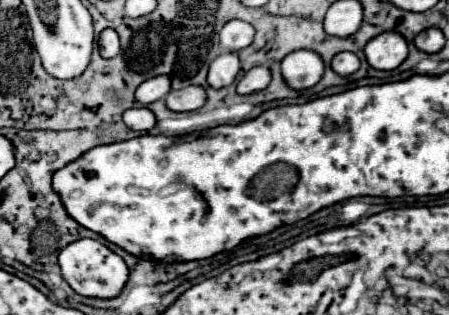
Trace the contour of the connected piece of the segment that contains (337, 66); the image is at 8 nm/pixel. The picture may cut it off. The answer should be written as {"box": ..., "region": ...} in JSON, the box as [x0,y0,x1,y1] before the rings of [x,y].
{"box":[332,51,360,77],"region":[[[348,51],[338,53],[338,55],[334,55],[334,59],[332,59],[332,69],[334,69],[334,73],[340,75],[340,77],[352,75],[354,71],[358,71],[358,67],[360,67],[358,57],[356,57],[354,53],[348,53]]]}

